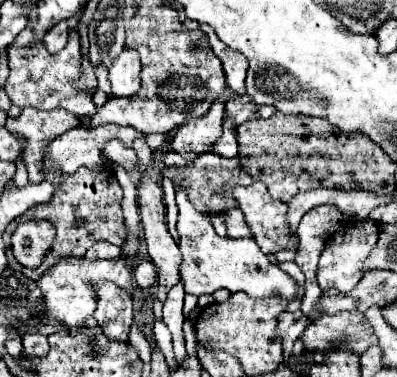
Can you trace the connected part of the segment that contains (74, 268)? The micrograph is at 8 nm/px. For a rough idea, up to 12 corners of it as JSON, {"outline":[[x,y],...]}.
{"outline":[[60,259],[38,281],[46,311],[28,325],[80,331],[96,309],[92,285],[132,293],[132,269],[118,261]]}

